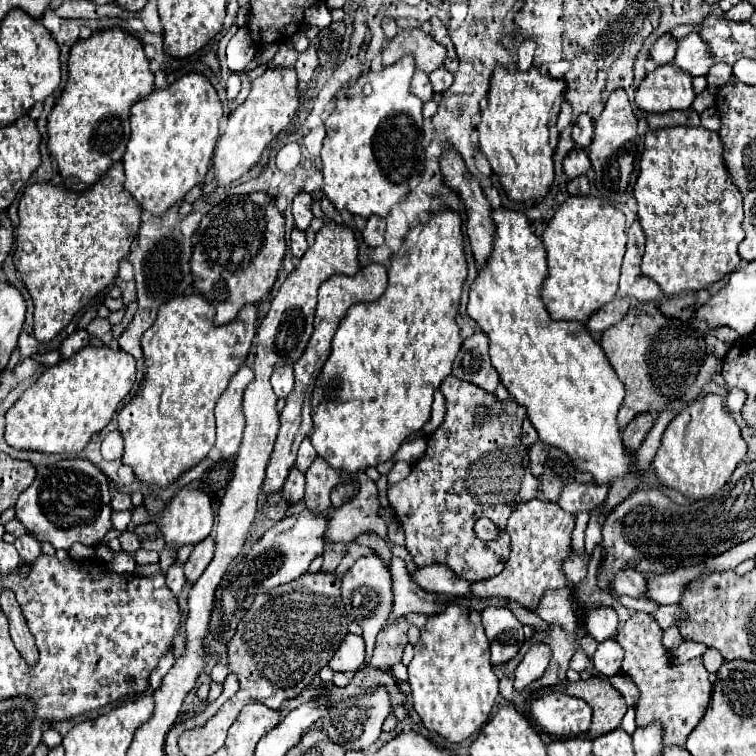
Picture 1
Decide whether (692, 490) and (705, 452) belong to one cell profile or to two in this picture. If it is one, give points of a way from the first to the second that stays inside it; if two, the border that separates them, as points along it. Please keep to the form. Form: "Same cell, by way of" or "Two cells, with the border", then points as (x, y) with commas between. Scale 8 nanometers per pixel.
Same cell, by way of (700, 493), (709, 477)

